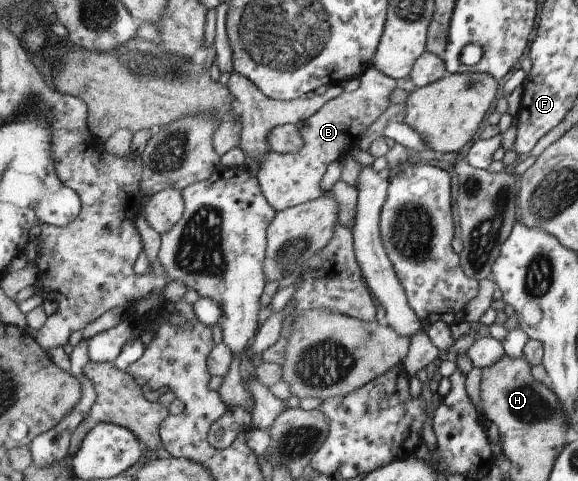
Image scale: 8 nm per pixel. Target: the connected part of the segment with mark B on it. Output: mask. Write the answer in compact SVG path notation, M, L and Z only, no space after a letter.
M373 66L358 77L359 86L352 92L341 92L328 99L315 115L304 119L299 124L299 135L303 139L303 147L297 153L279 155L274 151L267 151L263 161L258 165L256 173L257 184L261 195L276 211L295 207L300 203L317 199L327 195L328 191L320 188L321 177L329 163L335 159L342 159L343 151L347 147L358 145L365 129L383 113L388 106L389 93L395 86L395 80L379 73Z

